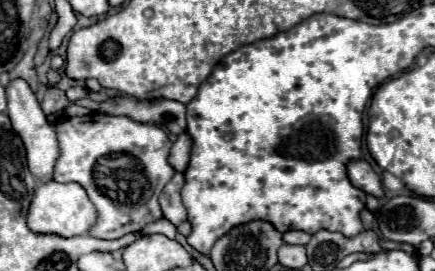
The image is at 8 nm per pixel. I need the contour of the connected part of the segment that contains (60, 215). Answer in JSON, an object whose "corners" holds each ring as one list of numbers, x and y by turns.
{"corners":[[45,183,39,185,35,191,35,199,31,201,29,207,29,217,27,217,27,227,33,233,45,233,45,235,59,235,59,237,77,237,77,235,87,235,89,229,97,221,97,211,93,203,89,201,87,193,83,187,77,183]]}

